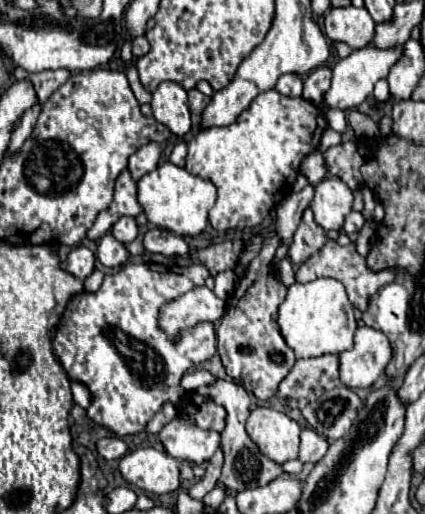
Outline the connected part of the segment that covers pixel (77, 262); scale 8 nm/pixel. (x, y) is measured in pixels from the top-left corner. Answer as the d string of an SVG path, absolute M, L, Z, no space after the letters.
M77 245L75 249L69 251L69 255L67 255L67 271L71 275L75 275L77 279L83 281L85 277L89 277L93 273L93 269L95 269L95 257L87 247Z

